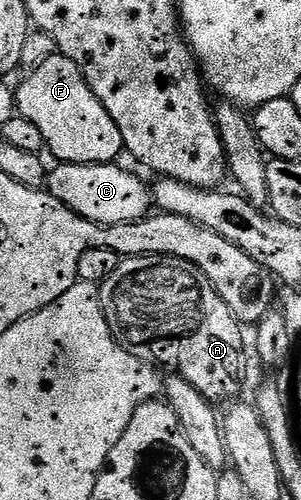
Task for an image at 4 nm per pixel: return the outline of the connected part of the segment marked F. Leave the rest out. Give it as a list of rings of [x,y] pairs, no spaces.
[[[55,55],[31,68],[27,73],[30,74],[23,79],[22,86],[17,86],[16,89],[16,113],[17,116],[28,119],[36,123],[36,127],[40,127],[40,135],[44,135],[46,149],[55,157],[55,162],[68,165],[109,165],[117,162],[118,156],[123,156],[124,146],[120,127],[112,123],[112,115],[104,111],[100,99],[96,99],[92,87],[88,87],[84,75],[76,67],[76,63],[72,63],[72,59]]]

